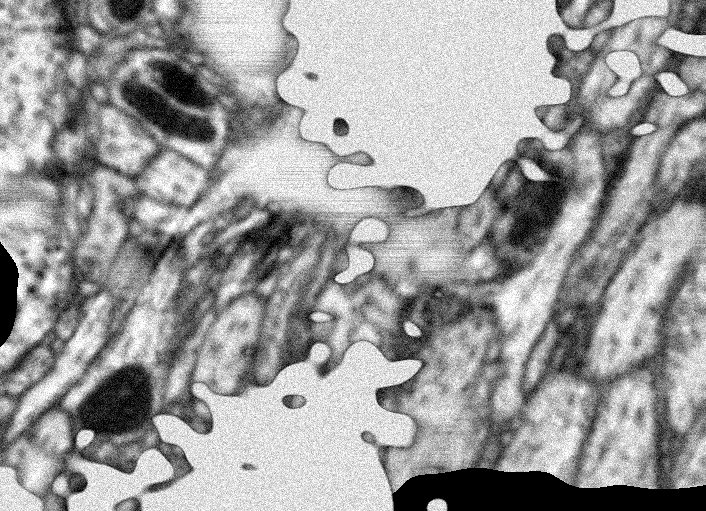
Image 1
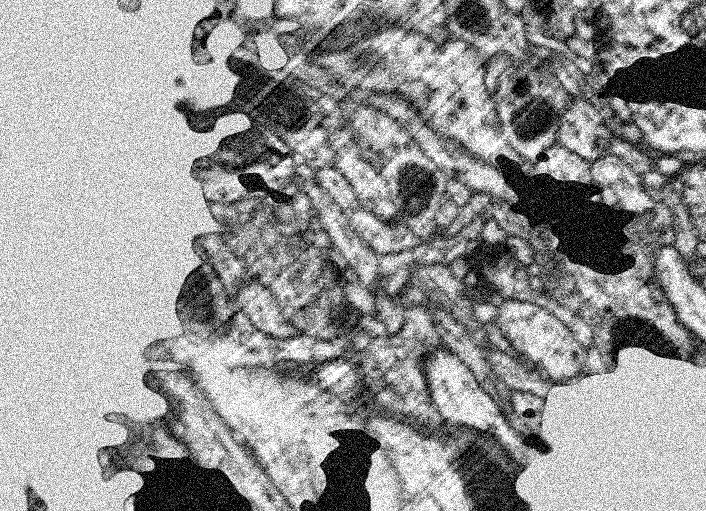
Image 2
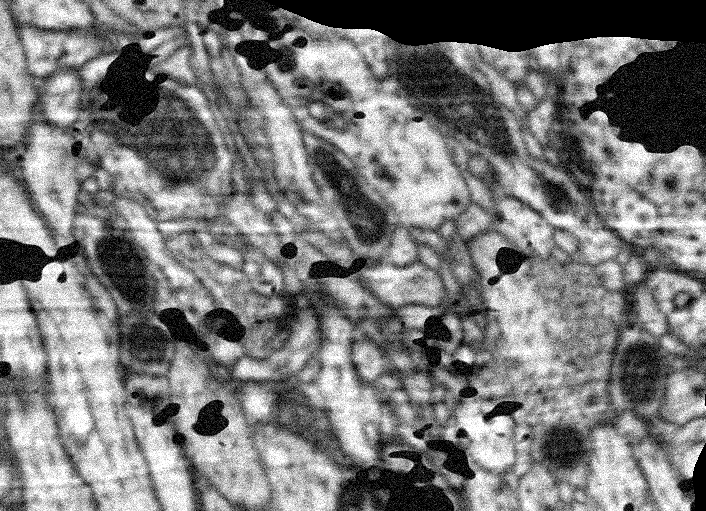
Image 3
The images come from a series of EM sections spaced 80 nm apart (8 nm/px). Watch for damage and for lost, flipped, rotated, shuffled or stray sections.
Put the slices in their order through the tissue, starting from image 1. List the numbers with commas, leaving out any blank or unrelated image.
1, 2, 3

